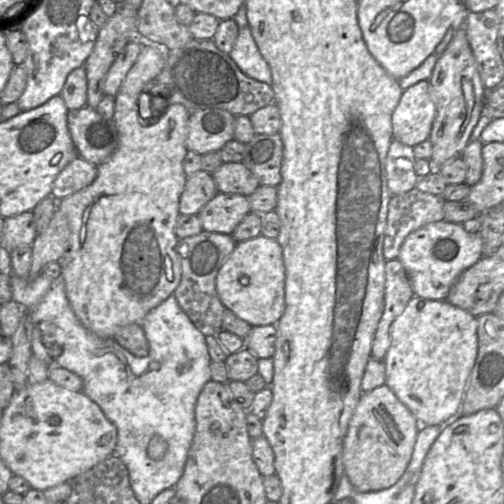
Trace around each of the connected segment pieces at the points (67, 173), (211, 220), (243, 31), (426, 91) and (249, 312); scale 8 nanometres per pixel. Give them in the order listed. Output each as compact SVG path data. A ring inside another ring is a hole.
M79 156L58 174L51 195L56 201L62 200L92 184L96 176L97 166Z
M218 192L197 214L205 231L232 234L251 212L249 198Z
M245 6L239 8L233 19L238 26L238 35L228 55L247 76L271 85L271 70L252 36Z
M429 80L417 82L403 90L393 112L393 138L412 147L427 140L435 115Z
M260 234L237 242L218 271L216 291L225 308L252 327L276 325L285 310L285 268L278 241Z

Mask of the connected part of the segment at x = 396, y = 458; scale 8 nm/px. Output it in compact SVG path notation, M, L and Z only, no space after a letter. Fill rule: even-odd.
M386 385L362 393L343 442L345 475L358 492L376 492L396 484L414 451L420 423Z

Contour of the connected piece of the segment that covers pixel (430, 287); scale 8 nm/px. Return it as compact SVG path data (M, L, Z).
M440 221L429 223L410 233L402 243L398 259L406 270L415 296L446 300L458 277L482 258L479 232L466 232L461 223Z

